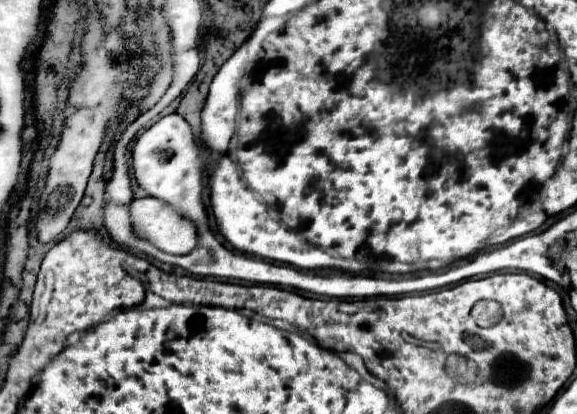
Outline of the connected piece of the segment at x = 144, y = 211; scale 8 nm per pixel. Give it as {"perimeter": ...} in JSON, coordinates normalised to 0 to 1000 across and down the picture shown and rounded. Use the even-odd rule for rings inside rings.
{"perimeter":[[[270,478],[229,483],[225,536],[243,575],[291,614],[326,614],[340,594],[336,541]]]}

